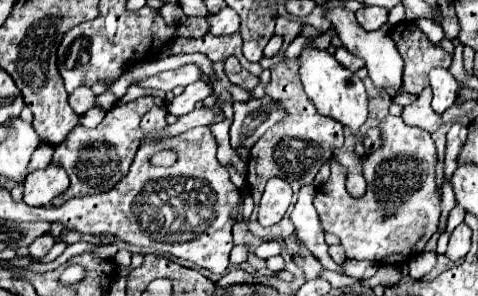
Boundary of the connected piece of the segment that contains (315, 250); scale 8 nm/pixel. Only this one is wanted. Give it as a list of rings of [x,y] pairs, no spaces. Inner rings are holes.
[[[307,184],[299,190],[299,198],[295,202],[295,208],[291,212],[291,222],[295,224],[295,232],[299,240],[307,246],[307,250],[327,268],[335,272],[343,273],[342,265],[337,264],[327,254],[327,244],[323,240],[323,228],[319,224],[317,210],[313,206],[315,198],[315,186]]]

